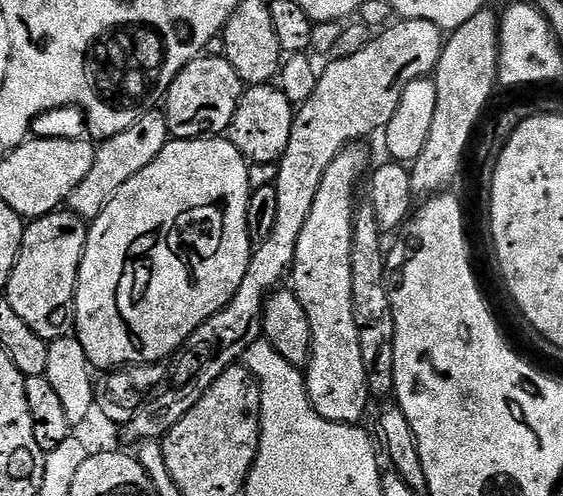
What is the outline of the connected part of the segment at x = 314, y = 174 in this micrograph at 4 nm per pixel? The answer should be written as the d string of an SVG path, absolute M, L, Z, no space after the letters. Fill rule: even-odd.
M401 19L388 27L382 28L374 36L372 41L363 47L363 51L355 51L355 55L347 55L347 59L333 59L329 66L320 70L318 85L311 97L299 105L293 118L291 127L291 140L287 143L287 151L276 162L277 198L279 208L275 215L275 227L271 229L271 235L267 235L265 241L260 242L253 250L253 258L247 267L247 275L243 277L243 283L239 285L239 291L211 319L207 319L196 331L189 336L188 344L184 346L180 354L181 362L177 370L172 370L171 377L177 381L185 381L181 389L169 389L165 387L156 395L150 397L148 403L123 427L123 433L132 443L143 441L156 441L163 439L207 395L207 391L232 365L238 364L244 358L247 347L251 343L262 340L261 317L265 313L265 301L269 294L274 292L282 284L281 281L290 276L295 259L295 247L299 247L299 235L303 226L307 223L307 215L311 215L311 207L315 207L315 195L319 195L319 183L323 183L323 175L327 175L327 167L331 167L333 160L338 157L348 145L364 142L364 137L369 137L373 132L384 130L391 123L391 115L395 115L395 107L399 107L399 99L403 99L403 91L407 91L407 83L411 83L420 77L429 77L434 72L441 58L441 52L445 46L447 37L438 25L427 19Z

